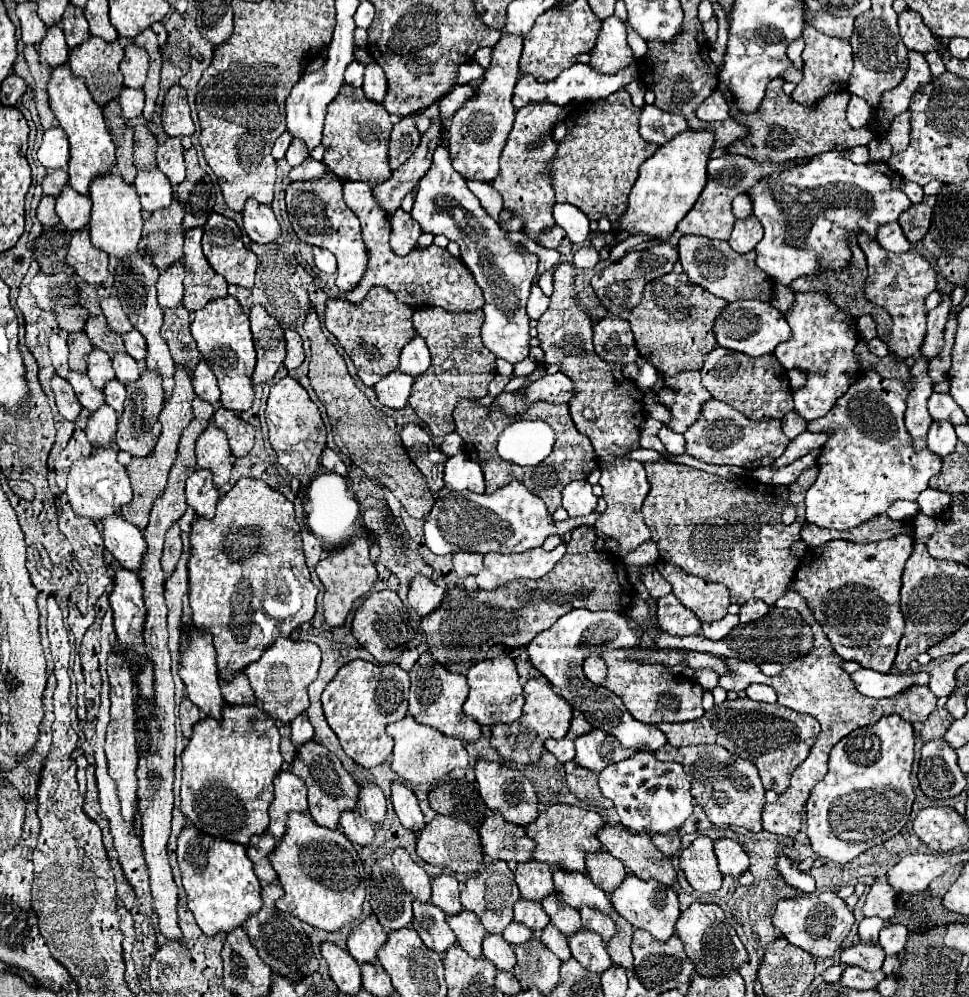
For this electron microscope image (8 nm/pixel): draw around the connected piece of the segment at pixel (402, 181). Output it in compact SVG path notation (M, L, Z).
M432 120L432 126L422 134L422 142L416 148L416 152L398 170L394 170L394 174L388 180L372 188L374 200L382 206L382 210L386 210L392 216L400 208L402 198L408 192L412 192L418 186L420 178L428 172L432 164L432 152L440 142L442 142L440 120Z

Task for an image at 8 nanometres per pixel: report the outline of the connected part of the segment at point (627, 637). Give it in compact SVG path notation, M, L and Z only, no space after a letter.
M572 610L572 612L564 614L548 630L536 634L536 638L526 646L526 652L528 652L534 668L548 678L548 682L554 686L554 690L560 696L564 696L572 708L576 708L584 714L584 718L590 722L592 728L598 728L606 734L616 736L616 740L622 744L622 748L632 748L636 752L642 752L642 750L656 752L668 742L666 734L662 734L662 730L658 730L652 724L636 722L632 718L632 714L626 710L624 702L614 692L610 692L604 686L592 684L582 672L584 658L588 654L592 654L592 652L602 654L606 650L616 650L616 648L632 648L632 646L640 644L640 638L642 638L642 634L636 634L626 626L624 614Z

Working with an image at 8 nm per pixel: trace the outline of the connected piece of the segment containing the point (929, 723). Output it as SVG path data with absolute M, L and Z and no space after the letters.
M936 708L928 720L922 724L922 730L920 730L920 738L922 742L932 742L932 740L938 740L946 734L946 730L950 728L952 724L952 716L948 714L946 708Z

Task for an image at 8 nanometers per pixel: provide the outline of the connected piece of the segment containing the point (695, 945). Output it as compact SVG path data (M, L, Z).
M690 904L676 922L676 934L680 936L686 956L696 962L696 972L700 976L724 976L738 970L746 960L748 952L740 942L736 930L726 922L726 916L720 906L716 904Z

